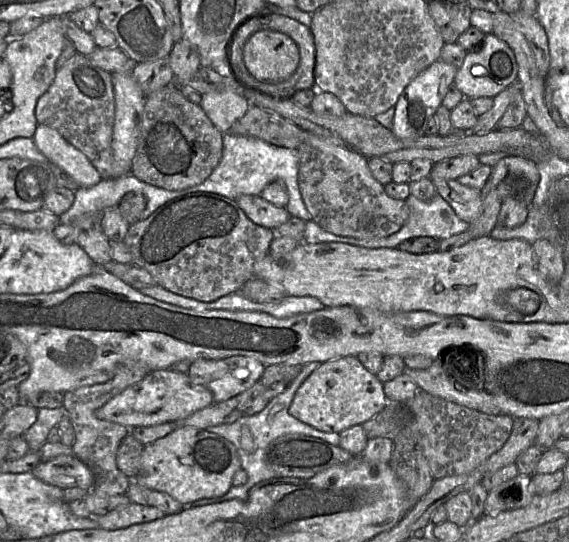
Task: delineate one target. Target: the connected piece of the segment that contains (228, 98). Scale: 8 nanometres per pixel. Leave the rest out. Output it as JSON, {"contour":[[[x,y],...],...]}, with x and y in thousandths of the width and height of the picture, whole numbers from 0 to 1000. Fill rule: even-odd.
{"contour":[[[392,164],[359,173],[353,196],[378,232],[397,245],[443,194],[427,175]]]}

